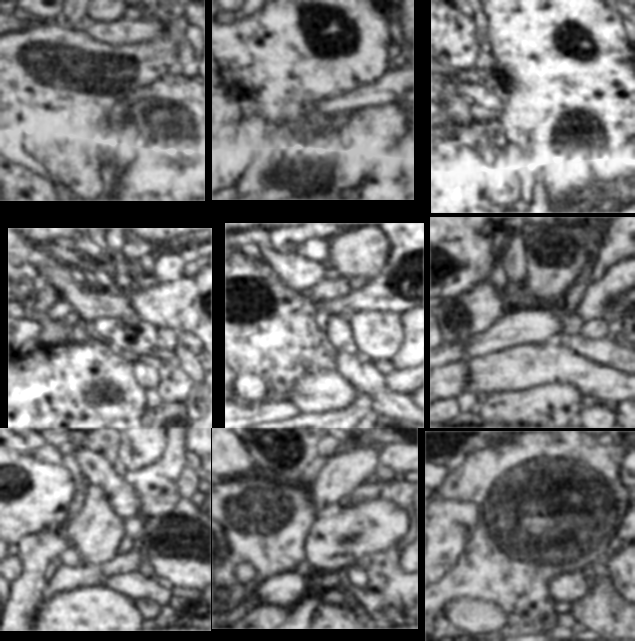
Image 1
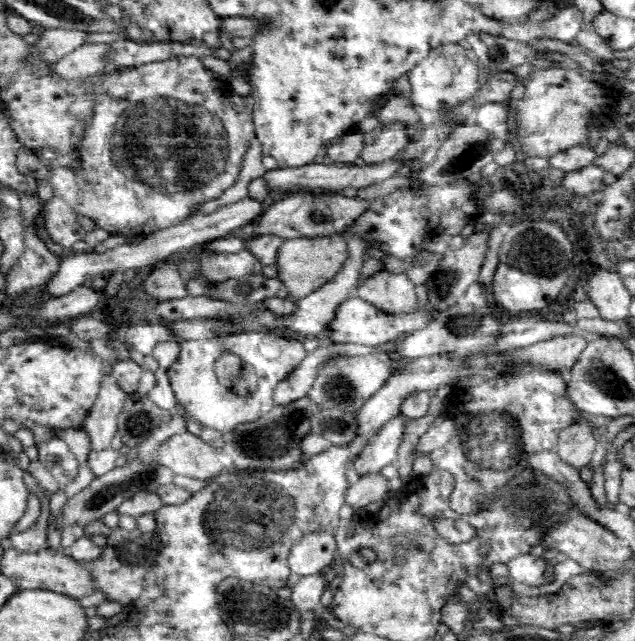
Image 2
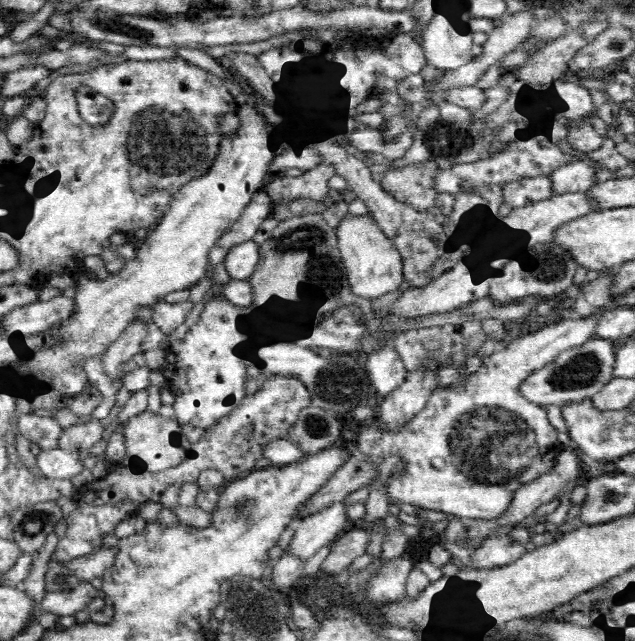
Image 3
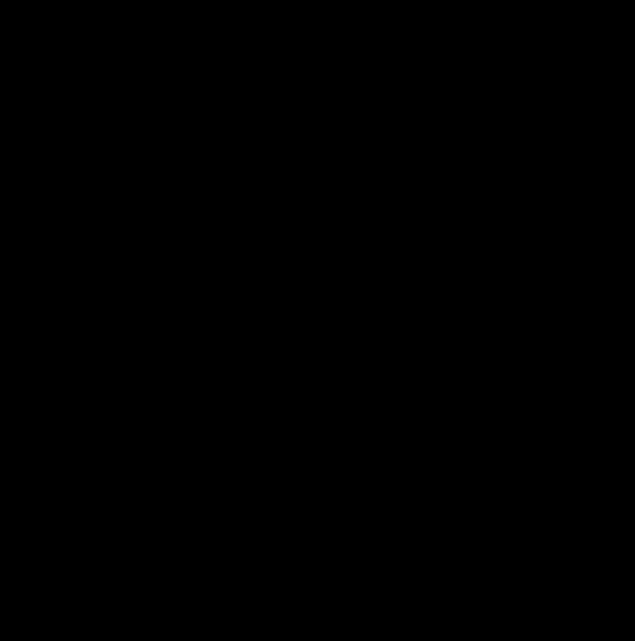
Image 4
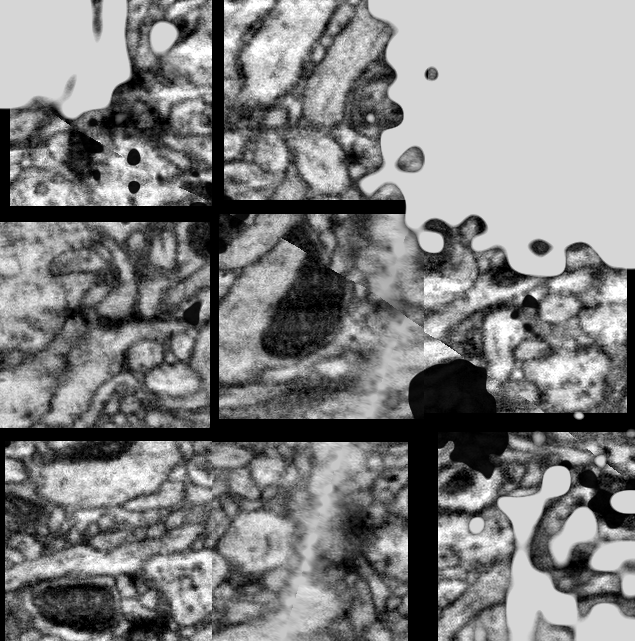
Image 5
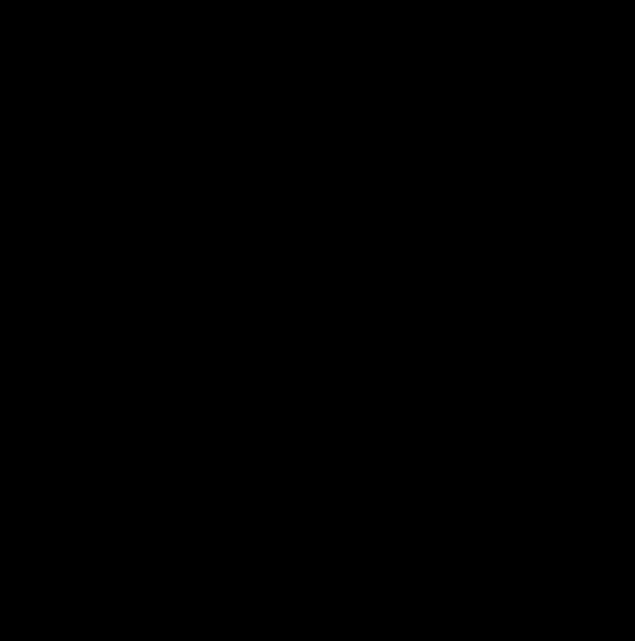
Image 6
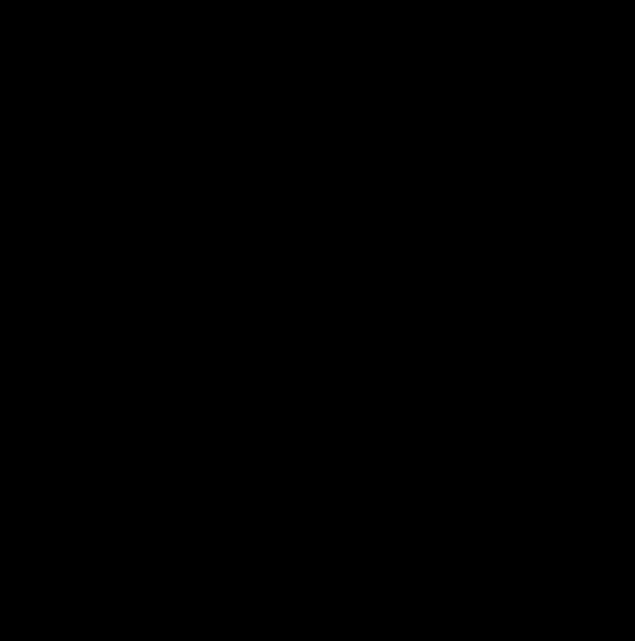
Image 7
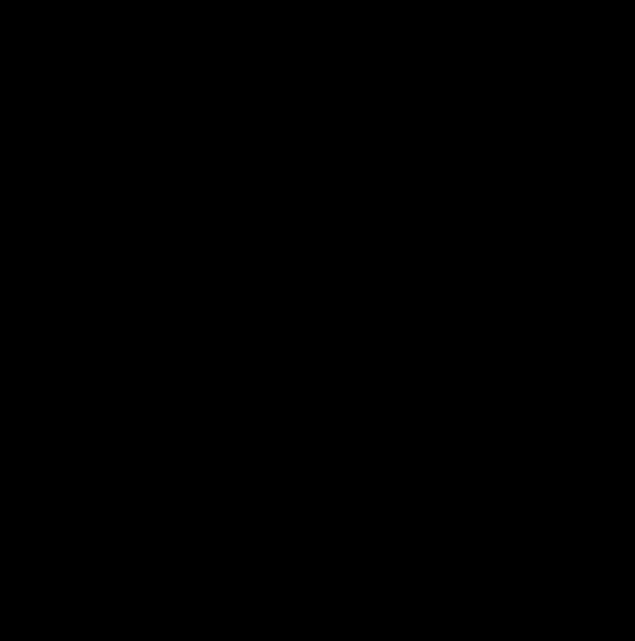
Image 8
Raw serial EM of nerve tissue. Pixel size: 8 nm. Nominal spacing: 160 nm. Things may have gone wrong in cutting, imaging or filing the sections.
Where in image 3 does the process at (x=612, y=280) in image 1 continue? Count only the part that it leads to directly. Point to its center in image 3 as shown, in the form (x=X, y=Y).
(x=620, y=323)

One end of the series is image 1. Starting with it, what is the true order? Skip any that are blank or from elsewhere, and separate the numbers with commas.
1, 2, 3, 5

